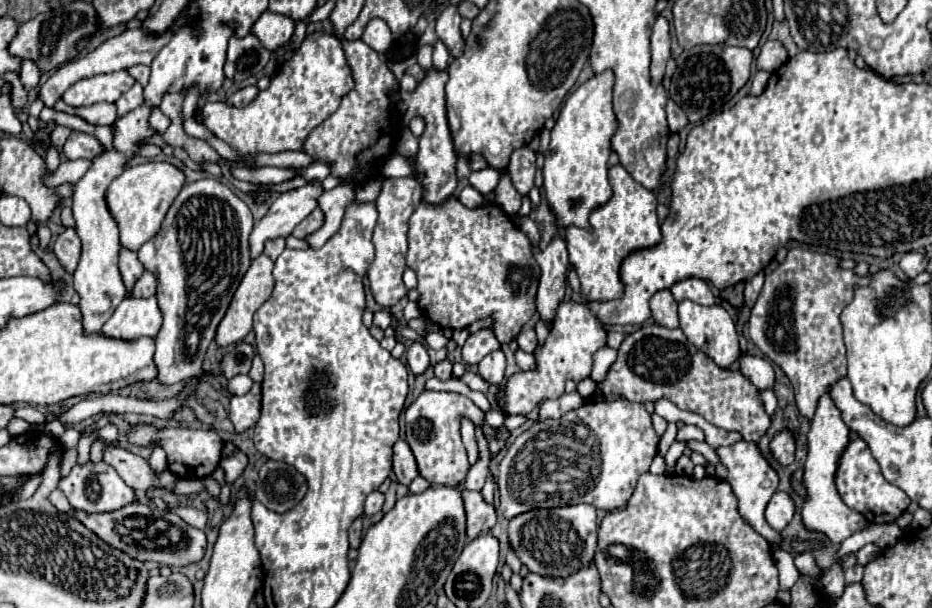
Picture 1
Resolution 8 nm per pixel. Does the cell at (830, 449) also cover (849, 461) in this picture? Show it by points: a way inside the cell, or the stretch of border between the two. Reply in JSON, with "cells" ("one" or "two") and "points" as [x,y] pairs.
{"cells":"two","points":[[850,441],[838,460],[834,480],[835,487],[843,503],[853,509],[853,511],[863,515],[867,523]]}

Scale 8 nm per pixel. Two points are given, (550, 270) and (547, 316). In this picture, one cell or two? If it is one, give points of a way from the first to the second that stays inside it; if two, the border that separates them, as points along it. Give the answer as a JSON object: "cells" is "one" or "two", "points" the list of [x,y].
{"cells":"one","points":[[543,292]]}

